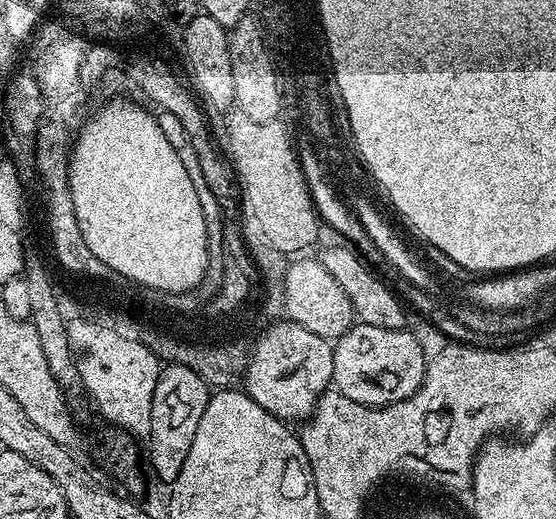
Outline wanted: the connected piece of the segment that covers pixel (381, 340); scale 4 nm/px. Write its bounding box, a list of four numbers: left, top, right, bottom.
[333,322,429,406]

